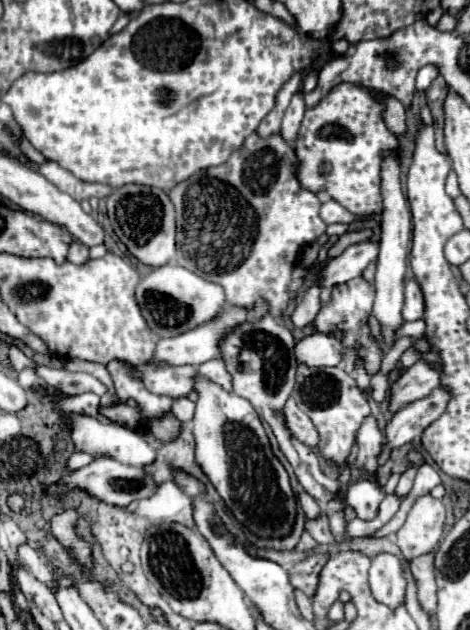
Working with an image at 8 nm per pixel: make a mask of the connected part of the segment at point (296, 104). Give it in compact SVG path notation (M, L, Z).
M297 92L283 116L283 126L281 126L281 136L285 142L293 142L297 138L299 132L299 124L303 120L303 112L305 112L305 104L303 104L303 96L301 92Z

